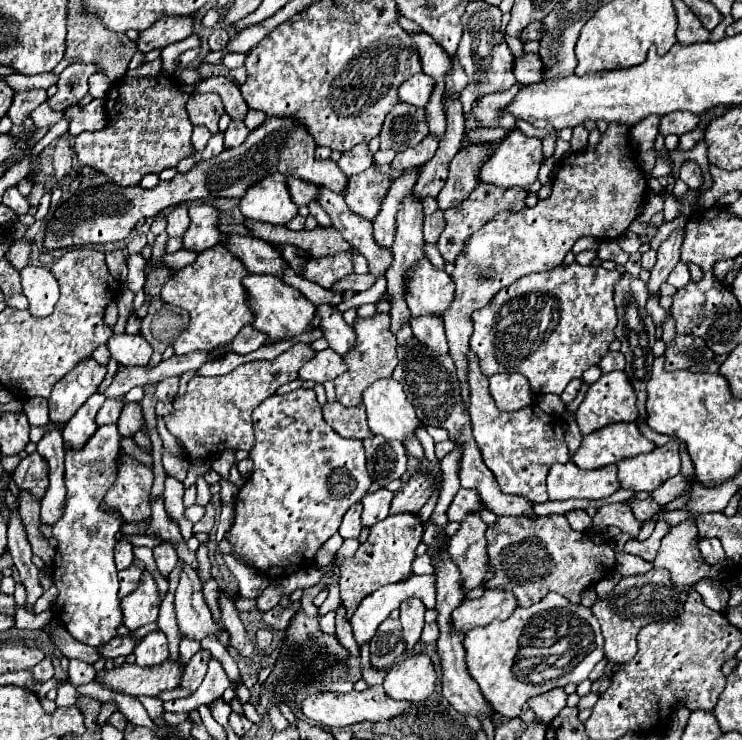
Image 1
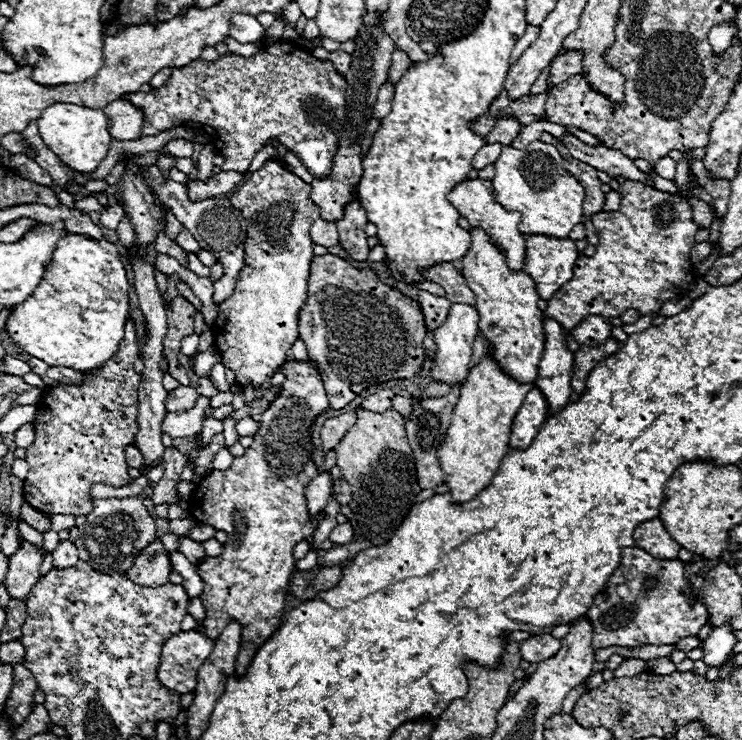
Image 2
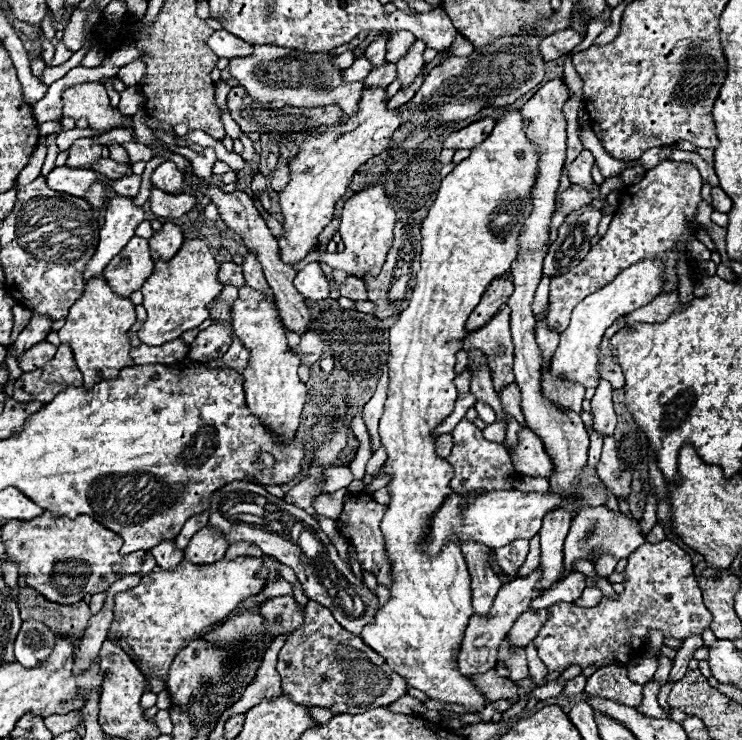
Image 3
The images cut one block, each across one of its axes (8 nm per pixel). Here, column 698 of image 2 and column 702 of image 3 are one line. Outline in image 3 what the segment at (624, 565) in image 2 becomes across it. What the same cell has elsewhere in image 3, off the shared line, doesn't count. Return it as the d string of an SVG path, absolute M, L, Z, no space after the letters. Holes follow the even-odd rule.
M662 540L658 544L646 542L636 550L636 554L628 558L628 566L624 574L628 578L624 582L624 592L618 594L618 598L604 596L602 602L594 608L578 608L572 602L558 602L548 608L550 610L548 622L544 622L542 630L534 638L534 646L538 650L540 660L546 664L550 672L566 670L570 664L580 664L582 668L590 664L598 664L598 666L626 664L648 642L646 634L652 628L662 630L664 638L686 638L690 634L700 634L710 626L712 614L702 604L702 592L694 578L692 560L678 544L670 540Z

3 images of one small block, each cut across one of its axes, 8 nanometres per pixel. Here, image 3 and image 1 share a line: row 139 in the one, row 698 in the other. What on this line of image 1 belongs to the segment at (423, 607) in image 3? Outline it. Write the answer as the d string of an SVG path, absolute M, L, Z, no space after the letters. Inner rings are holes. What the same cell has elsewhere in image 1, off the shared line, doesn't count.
M546 594L530 608L518 606L506 620L474 628L464 636L464 648L470 676L478 682L492 710L508 718L520 716L522 706L530 696L538 696L558 686L564 688L566 684L580 684L604 656L600 624L590 608L584 608L582 604L574 606L560 594ZM526 646L558 646L558 650L550 658L526 658Z

